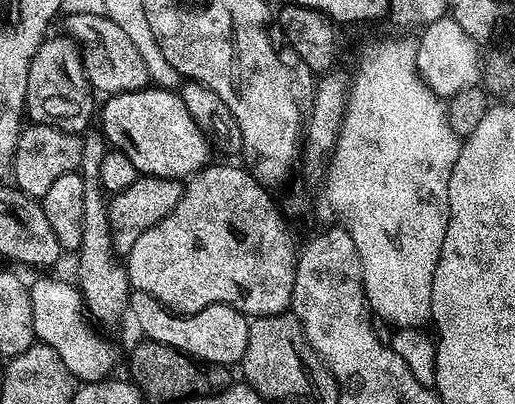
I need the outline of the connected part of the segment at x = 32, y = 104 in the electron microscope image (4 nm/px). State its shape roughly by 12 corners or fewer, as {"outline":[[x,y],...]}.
{"outline":[[45,39],[27,74],[34,124],[81,134],[95,116],[77,41]]}

